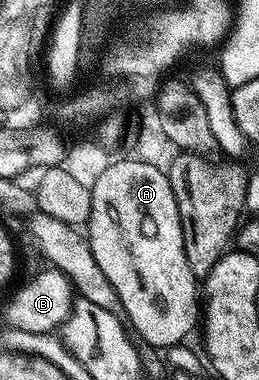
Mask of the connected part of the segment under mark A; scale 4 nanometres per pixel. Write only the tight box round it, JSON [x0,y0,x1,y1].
[86,156,202,348]

